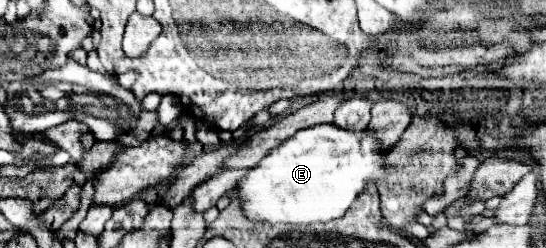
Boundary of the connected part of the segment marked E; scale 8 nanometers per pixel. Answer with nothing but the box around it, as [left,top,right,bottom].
[236,125,386,225]

